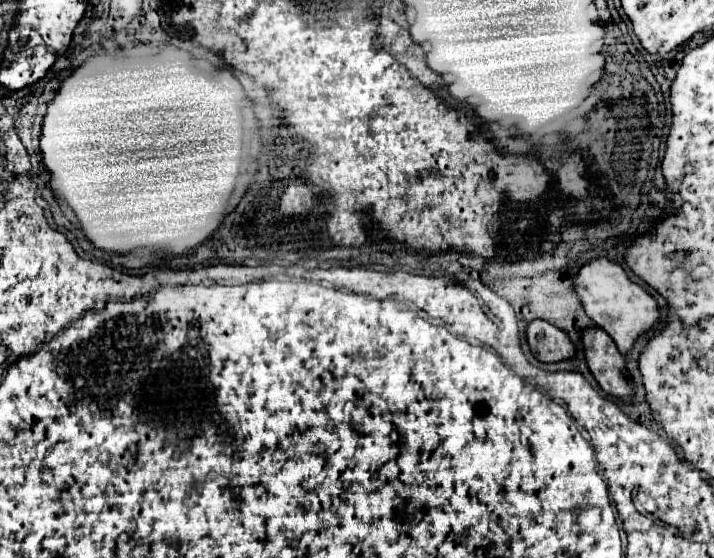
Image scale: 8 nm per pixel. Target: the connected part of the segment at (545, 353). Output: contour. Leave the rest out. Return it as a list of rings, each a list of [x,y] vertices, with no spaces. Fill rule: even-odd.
[[[530,322],[526,328],[526,338],[532,354],[540,362],[558,362],[574,356],[574,346],[566,334],[548,322]]]

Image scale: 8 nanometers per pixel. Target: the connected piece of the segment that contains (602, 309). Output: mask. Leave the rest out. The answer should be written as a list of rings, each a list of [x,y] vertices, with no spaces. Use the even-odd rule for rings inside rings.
[[[604,256],[592,258],[578,270],[574,278],[574,290],[580,296],[586,314],[598,328],[602,328],[614,340],[622,354],[626,354],[634,346],[636,338],[642,332],[650,330],[658,322],[660,314],[656,300],[648,292],[644,292],[638,284],[634,284],[622,270],[622,266],[610,262]]]

